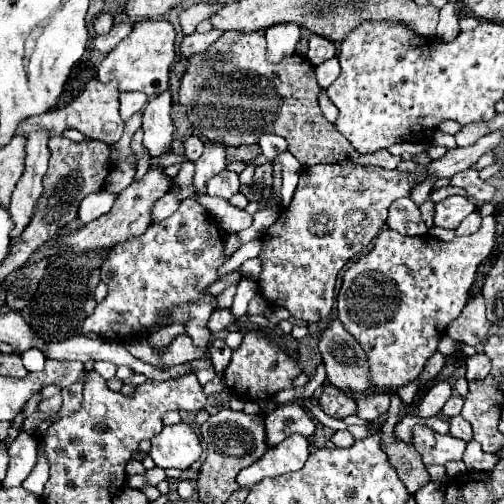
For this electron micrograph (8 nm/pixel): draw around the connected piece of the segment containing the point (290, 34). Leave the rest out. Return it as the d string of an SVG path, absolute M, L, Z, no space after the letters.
M293 22L289 24L275 24L265 30L267 36L267 56L271 62L281 62L283 58L291 56L295 52L295 46L299 42L299 26Z

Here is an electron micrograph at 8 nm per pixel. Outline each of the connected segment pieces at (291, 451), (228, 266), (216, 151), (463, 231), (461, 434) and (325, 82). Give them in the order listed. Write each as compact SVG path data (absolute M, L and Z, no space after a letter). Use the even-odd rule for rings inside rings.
M289 436L277 446L271 446L267 454L251 464L249 468L243 468L239 472L237 484L251 488L255 482L275 476L283 476L289 472L297 472L303 468L305 460L309 458L309 442L303 436Z
M251 240L251 242L247 242L247 244L243 244L243 246L225 262L225 266L219 266L219 276L223 278L223 276L227 276L227 274L239 270L239 266L241 266L245 260L257 258L259 254L261 254L261 242L259 242L259 240Z
M205 142L205 150L201 158L195 162L195 188L199 194L205 194L205 184L209 178L219 174L227 166L225 146L221 142Z
M473 212L473 214L469 214L469 216L457 226L455 236L467 236L467 234L473 234L475 230L479 230L479 226L481 226L481 216L479 216L477 212Z
M455 416L455 418L451 418L451 420L449 420L449 424L451 424L449 434L451 434L453 438L461 438L461 440L465 440L465 442L473 438L471 424L469 424L467 420L463 420L463 416Z
M337 56L323 62L321 66L315 68L317 82L319 82L321 88L327 88L339 76L340 72L341 69Z

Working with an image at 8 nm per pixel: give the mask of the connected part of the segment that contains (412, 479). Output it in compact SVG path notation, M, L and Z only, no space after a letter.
M397 440L389 444L387 456L411 496L429 482L429 472L421 460L421 454L415 450L413 444Z

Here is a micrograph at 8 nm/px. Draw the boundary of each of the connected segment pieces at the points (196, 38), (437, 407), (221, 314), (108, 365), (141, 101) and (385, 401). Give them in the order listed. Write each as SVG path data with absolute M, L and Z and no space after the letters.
M213 28L213 30L209 30L209 32L205 32L205 34L193 32L193 34L185 36L183 42L181 42L181 56L183 56L183 58L189 58L189 56L195 54L195 52L207 50L221 34L223 34L221 30L215 30L215 28Z
M437 382L421 400L419 404L419 410L417 414L421 418L431 418L431 416L437 416L441 414L445 402L451 398L451 386L449 382Z
M217 308L215 314L211 314L211 318L209 318L209 330L211 330L211 334L217 334L217 332L225 330L233 322L235 322L235 318L233 318L231 310L219 310Z
M95 362L95 368L93 368L101 378L105 378L105 380L109 380L109 378L113 378L115 376L115 370L117 370L117 366L113 364L113 362Z
M123 92L121 94L121 98L119 98L119 102L121 102L121 118L123 120L127 120L127 118L131 118L135 112L139 112L145 104L147 104L147 96L143 94L143 92Z
M363 394L357 398L357 416L375 420L389 410L391 394Z

